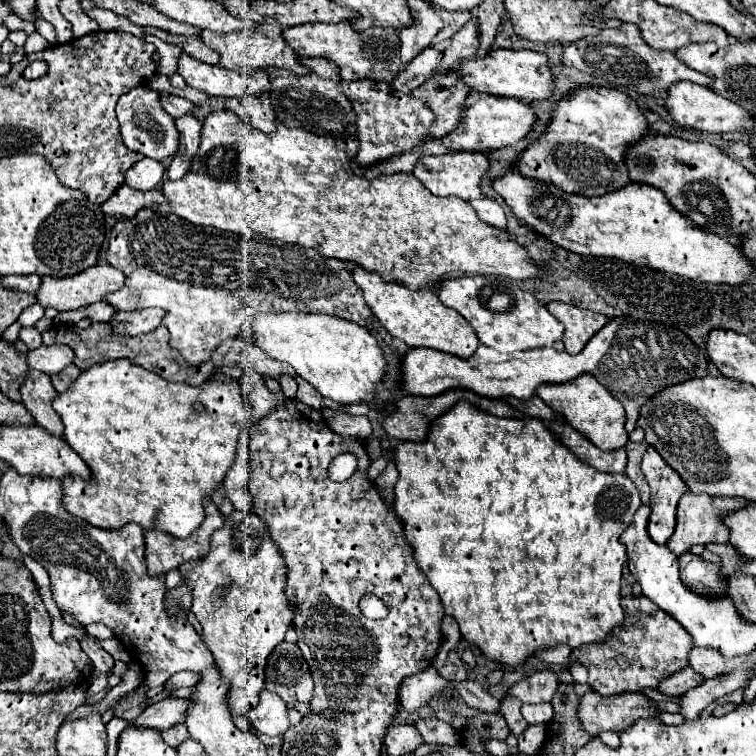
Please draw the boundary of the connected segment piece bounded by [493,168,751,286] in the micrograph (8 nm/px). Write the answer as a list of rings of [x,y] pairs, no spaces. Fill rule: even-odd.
[[[509,168],[505,176],[493,182],[493,190],[521,222],[553,244],[577,254],[619,258],[637,266],[651,266],[713,284],[741,286],[751,274],[751,262],[737,246],[689,222],[689,218],[679,214],[655,186],[631,182],[625,190],[587,198],[567,194],[553,184],[531,180]]]

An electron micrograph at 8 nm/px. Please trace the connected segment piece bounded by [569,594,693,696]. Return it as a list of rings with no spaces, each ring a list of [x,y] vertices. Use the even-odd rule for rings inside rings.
[[[623,596],[621,600],[625,618],[623,624],[605,638],[605,642],[579,646],[571,652],[569,662],[579,662],[589,672],[589,686],[601,696],[613,696],[621,692],[639,692],[641,688],[655,688],[661,678],[667,678],[687,666],[687,654],[693,648],[691,636],[681,628],[677,620],[665,614],[649,598]]]

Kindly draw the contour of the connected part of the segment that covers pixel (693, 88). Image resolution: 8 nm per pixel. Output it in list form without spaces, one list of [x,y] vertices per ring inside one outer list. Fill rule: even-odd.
[[[681,80],[681,82],[675,82],[673,86],[669,86],[667,98],[665,98],[665,108],[679,126],[695,128],[701,132],[749,132],[753,126],[751,114],[745,112],[741,106],[711,92],[707,86],[699,86],[689,80]]]

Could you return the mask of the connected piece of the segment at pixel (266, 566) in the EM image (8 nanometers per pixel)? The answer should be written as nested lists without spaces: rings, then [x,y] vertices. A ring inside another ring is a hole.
[[[233,510],[229,516],[225,516],[223,528],[219,528],[219,530],[213,532],[209,554],[203,556],[201,560],[193,560],[193,562],[181,564],[179,570],[181,570],[183,578],[185,578],[185,584],[189,584],[189,586],[193,588],[193,606],[191,606],[191,612],[197,616],[197,620],[199,620],[199,624],[201,624],[201,628],[203,628],[203,642],[205,642],[205,646],[211,650],[211,654],[213,654],[213,658],[215,658],[215,662],[217,662],[219,672],[229,680],[229,690],[231,690],[229,702],[231,702],[231,708],[233,708],[235,714],[247,714],[251,708],[257,706],[257,702],[259,702],[259,692],[261,692],[261,688],[265,686],[265,680],[263,680],[265,674],[263,674],[263,672],[265,672],[267,656],[271,654],[271,650],[273,650],[277,644],[281,644],[281,642],[285,640],[285,632],[289,630],[289,626],[291,626],[291,622],[293,622],[293,616],[295,616],[293,604],[289,604],[289,602],[287,602],[287,596],[285,596],[287,566],[285,566],[285,562],[283,562],[281,550],[279,550],[279,546],[275,546],[273,538],[269,538],[269,528],[265,526],[265,520],[263,520],[263,518],[259,518],[255,512],[245,514],[245,512],[239,512],[239,510]]]

